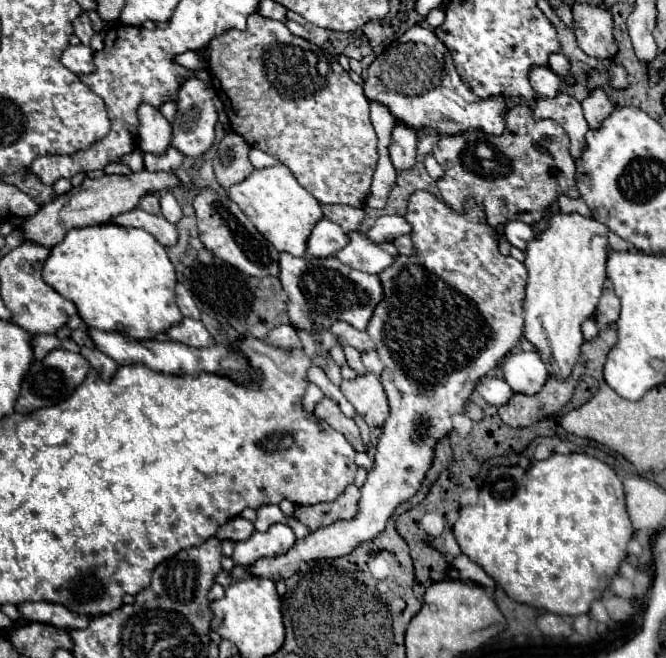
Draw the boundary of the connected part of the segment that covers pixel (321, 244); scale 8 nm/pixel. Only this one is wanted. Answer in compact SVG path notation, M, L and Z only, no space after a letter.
M321 219L315 229L311 231L311 237L307 239L307 255L309 257L331 257L339 253L347 245L349 237L341 231L339 225Z

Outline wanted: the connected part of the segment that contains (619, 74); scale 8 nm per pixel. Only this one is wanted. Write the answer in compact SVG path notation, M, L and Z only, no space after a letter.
M609 65L609 73L611 73L611 81L615 87L625 87L627 85L627 73L623 67L617 65Z

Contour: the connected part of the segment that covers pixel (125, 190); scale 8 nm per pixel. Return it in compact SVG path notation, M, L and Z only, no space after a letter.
M139 171L131 175L103 175L101 179L85 179L79 187L73 187L71 191L55 197L49 203L39 205L39 211L31 217L25 217L23 223L19 225L25 241L43 245L43 247L53 247L63 241L65 233L75 227L85 227L85 225L101 225L109 223L115 215L131 211L139 205L139 199L149 193L149 191L165 191L179 185L179 179L171 173L149 173L149 171Z

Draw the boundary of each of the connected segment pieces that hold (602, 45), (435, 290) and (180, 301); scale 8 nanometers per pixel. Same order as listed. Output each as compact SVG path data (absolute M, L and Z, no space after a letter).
M587 3L573 5L573 29L577 45L597 59L609 59L617 52L613 36L613 17L603 7Z
M427 191L413 193L405 219L413 225L411 239L415 243L415 253L409 257L397 257L391 267L379 273L385 299L377 305L367 333L375 341L377 353L385 365L381 383L389 399L391 415L379 435L375 465L361 487L359 515L351 521L339 521L309 533L283 555L255 561L247 567L249 577L285 579L299 569L301 561L335 559L351 553L359 543L377 537L385 529L385 523L397 505L409 501L419 491L433 459L433 445L451 431L451 415L463 413L463 403L471 397L475 381L493 371L503 355L519 341L523 329L523 293L527 285L527 269L517 259L503 257L499 253L497 239L491 235L491 227L483 223L483 209L473 199L467 199L465 211L467 213L463 215L455 213Z
M177 283L175 287L175 293L177 293L177 307L181 309L183 317L191 317L191 319L199 319L199 309L193 301L193 295L191 291L187 291L181 283Z

